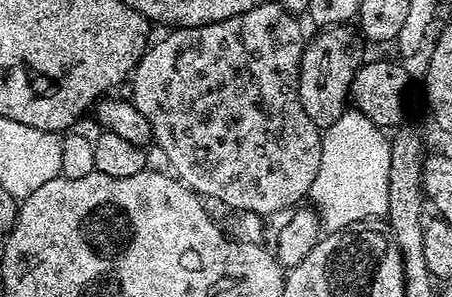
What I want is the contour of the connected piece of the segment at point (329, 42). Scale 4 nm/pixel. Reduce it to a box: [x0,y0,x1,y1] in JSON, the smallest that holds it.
[299,24,365,128]

